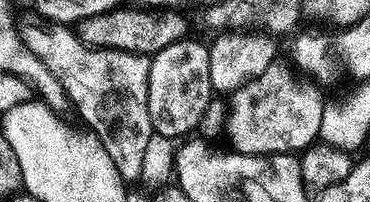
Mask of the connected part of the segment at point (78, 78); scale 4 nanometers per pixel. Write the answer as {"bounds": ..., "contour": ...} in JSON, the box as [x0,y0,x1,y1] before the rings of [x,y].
{"bounds":[20,21,154,183],"contour":[[[36,21],[20,23],[22,47],[32,54],[44,69],[45,66],[49,69],[50,76],[65,89],[66,96],[73,101],[74,108],[81,113],[82,118],[89,125],[97,130],[109,130],[109,142],[114,150],[112,158],[119,172],[126,183],[136,183],[140,176],[143,152],[146,151],[147,142],[154,134],[151,112],[147,112],[150,59],[146,55],[132,54],[126,50],[103,50],[96,46],[89,46],[77,35],[76,29],[70,28],[64,22]]]}

